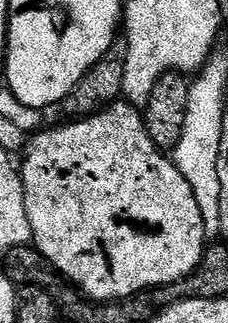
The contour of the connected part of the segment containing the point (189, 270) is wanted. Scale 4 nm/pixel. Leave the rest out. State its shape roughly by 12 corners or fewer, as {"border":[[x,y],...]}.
{"border":[[140,108],[32,134],[39,254],[100,304],[190,277],[201,205]]}

